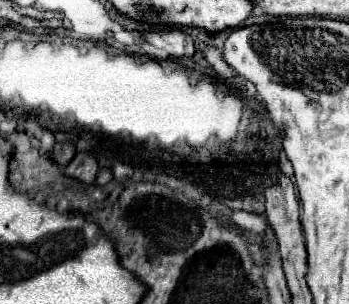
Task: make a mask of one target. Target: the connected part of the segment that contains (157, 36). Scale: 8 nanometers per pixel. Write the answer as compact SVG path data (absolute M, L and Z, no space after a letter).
M176 29L176 31L150 31L150 33L144 33L144 37L150 45L164 49L170 57L184 59L184 57L192 57L196 53L194 39L186 31L180 31L180 29Z

